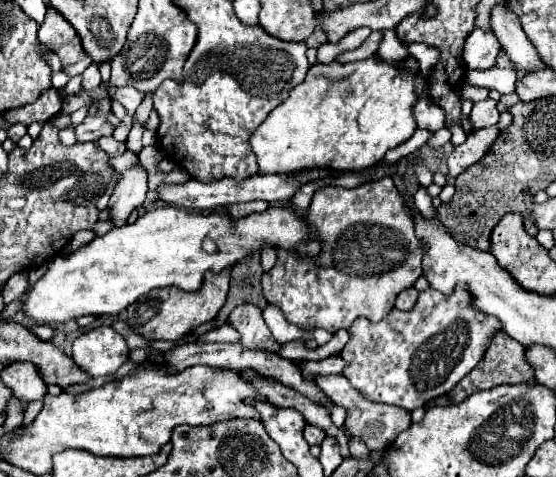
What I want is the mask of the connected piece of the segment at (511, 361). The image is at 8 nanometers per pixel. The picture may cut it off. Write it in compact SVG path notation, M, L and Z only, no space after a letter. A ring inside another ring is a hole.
M497 332L497 334L493 336L491 346L487 348L483 360L473 368L473 372L469 372L469 374L447 394L447 398L449 398L451 404L459 404L459 402L463 402L467 396L471 396L473 392L489 390L489 388L493 388L493 386L497 386L497 384L521 384L521 382L523 382L523 384L537 384L535 372L533 372L533 368L529 366L527 358L525 358L525 348L523 348L517 340L509 338L505 332Z

